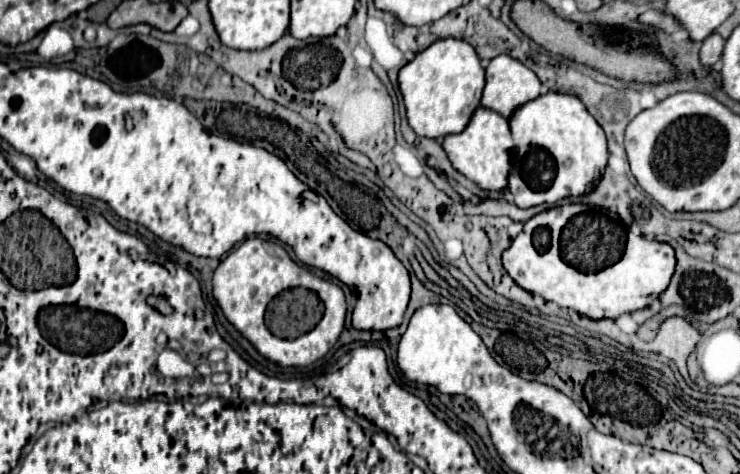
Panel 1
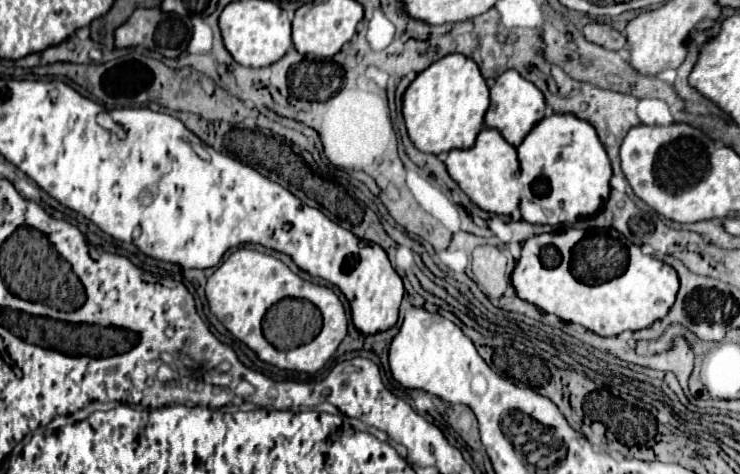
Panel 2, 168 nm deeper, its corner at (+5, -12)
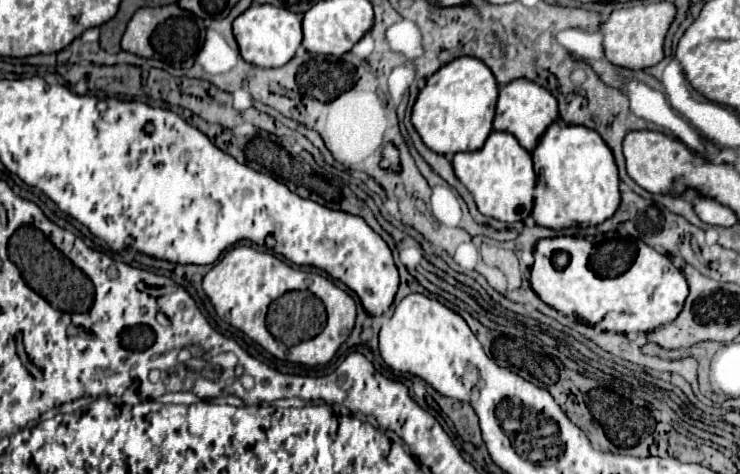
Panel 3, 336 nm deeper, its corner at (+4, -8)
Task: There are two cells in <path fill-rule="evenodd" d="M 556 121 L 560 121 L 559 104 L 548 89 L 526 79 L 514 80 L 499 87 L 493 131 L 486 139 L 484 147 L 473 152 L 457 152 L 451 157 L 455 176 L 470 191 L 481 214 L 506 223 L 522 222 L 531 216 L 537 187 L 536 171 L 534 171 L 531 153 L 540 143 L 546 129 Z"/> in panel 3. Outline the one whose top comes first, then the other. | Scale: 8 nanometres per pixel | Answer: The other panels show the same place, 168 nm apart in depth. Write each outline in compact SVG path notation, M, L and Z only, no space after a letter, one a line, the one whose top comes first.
M518 79L499 87L499 98L493 121L493 131L508 132L515 136L520 146L530 154L536 149L546 129L559 119L559 104L556 97L530 80Z
M492 131L484 147L473 152L457 152L451 157L455 176L472 194L481 214L500 222L522 222L531 216L537 187L531 154L508 132Z

